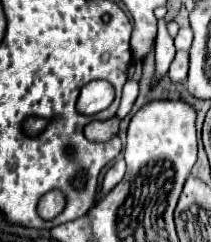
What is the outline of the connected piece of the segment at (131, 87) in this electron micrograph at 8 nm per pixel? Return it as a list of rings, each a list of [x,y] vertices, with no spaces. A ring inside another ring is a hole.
[[[129,80],[123,88],[123,98],[121,98],[121,104],[119,104],[119,110],[117,110],[119,120],[123,120],[131,112],[133,104],[137,100],[137,94],[139,94],[139,84],[135,80]]]

